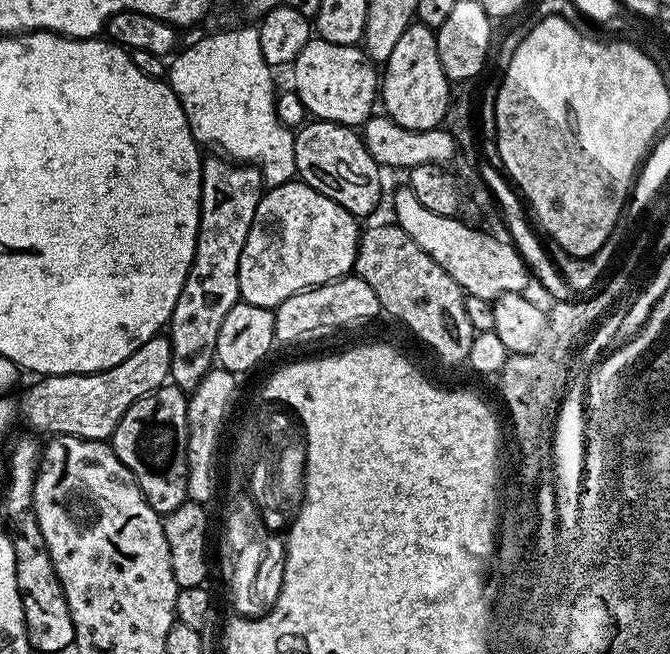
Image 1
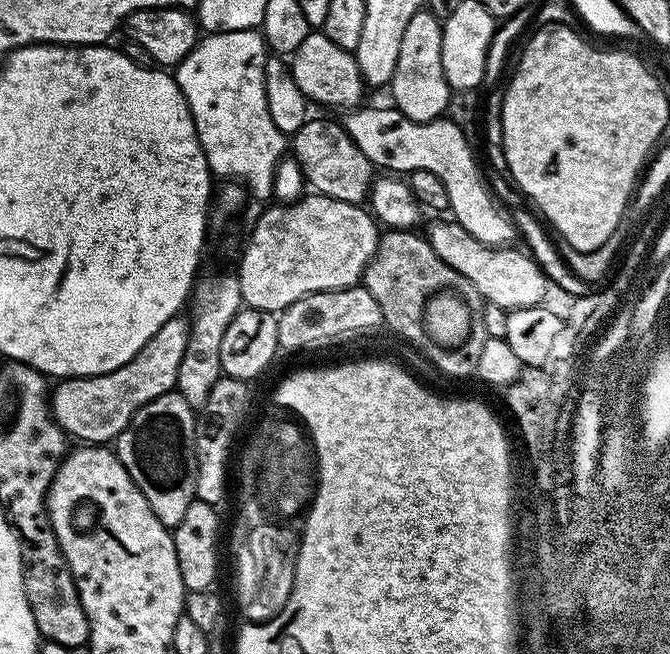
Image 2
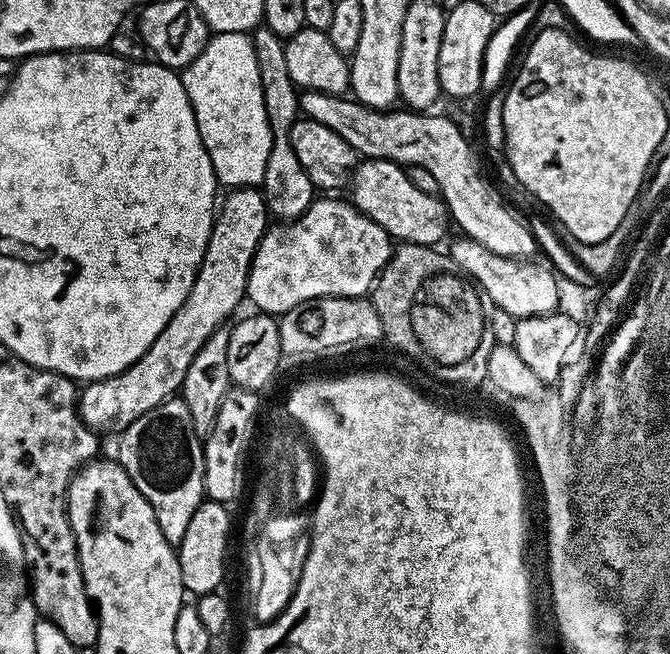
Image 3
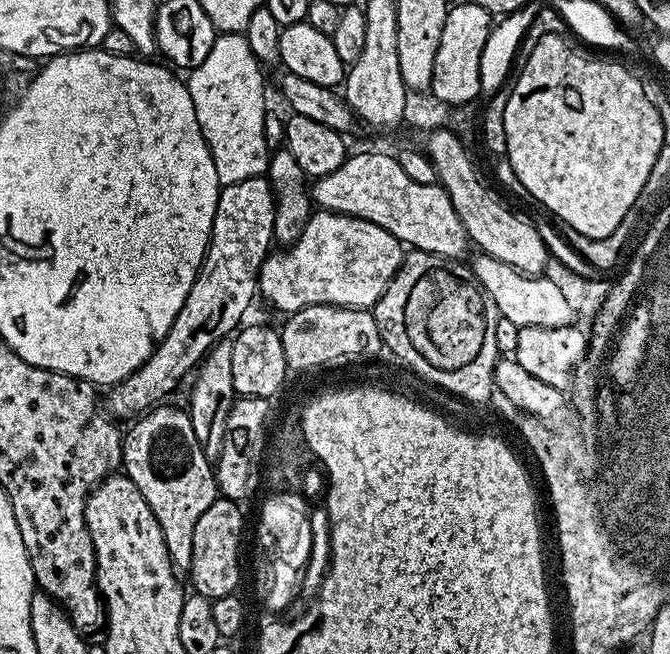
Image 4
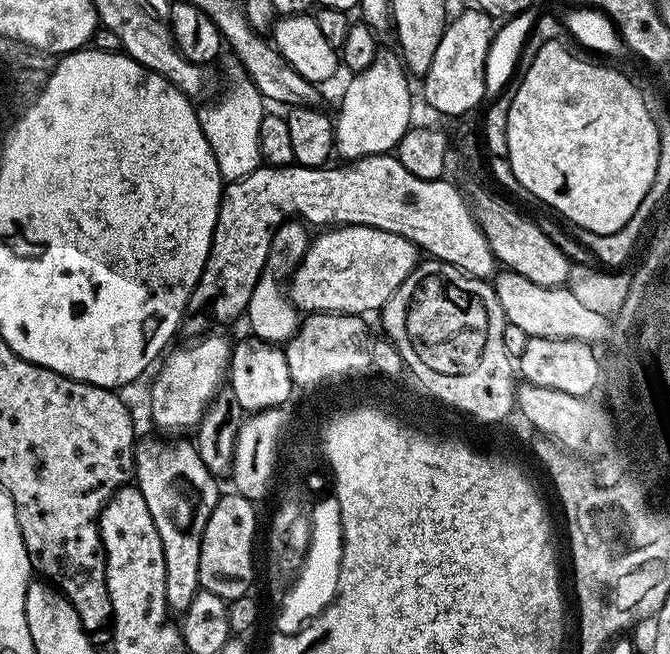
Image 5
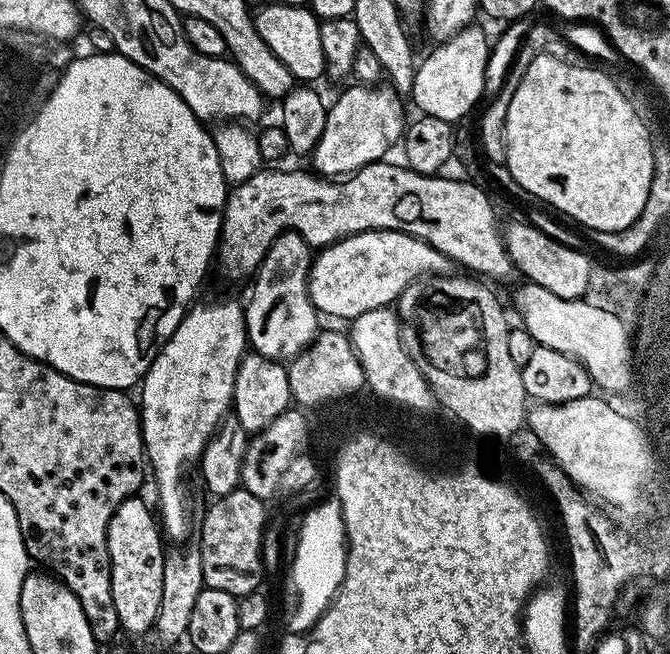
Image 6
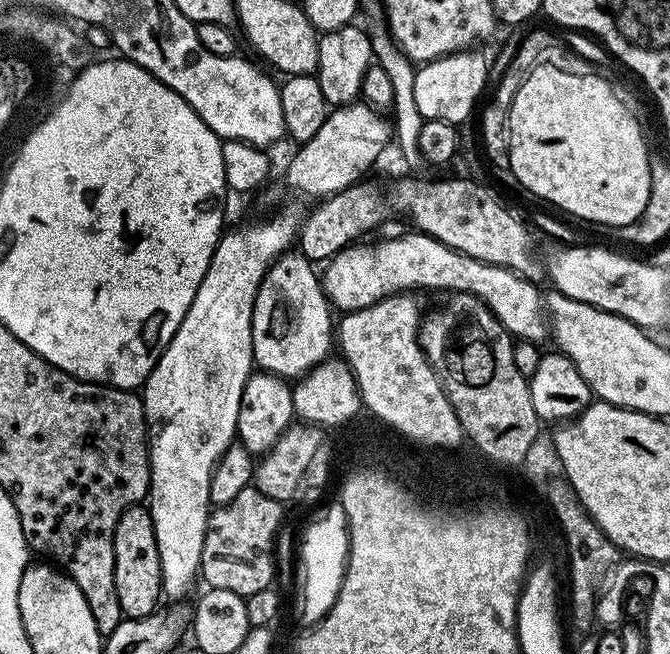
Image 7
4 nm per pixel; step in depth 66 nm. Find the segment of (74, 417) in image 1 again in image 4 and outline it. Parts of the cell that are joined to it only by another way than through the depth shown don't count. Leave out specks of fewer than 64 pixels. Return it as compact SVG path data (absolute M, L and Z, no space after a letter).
M267 175L246 178L246 182L234 182L221 187L218 206L214 210L208 249L200 264L198 274L194 278L194 286L190 286L190 294L186 294L186 302L182 310L178 310L178 318L174 318L170 330L158 341L148 361L138 370L131 372L126 379L119 380L117 384L107 389L106 412L109 417L132 415L135 417L167 401L164 399L175 390L178 384L183 382L184 375L188 371L191 373L219 340L231 337L241 327L240 319L247 314L252 299L257 299L258 296L260 262L268 255L274 244L272 231L274 230L275 209L276 197L272 195L272 187L268 185Z

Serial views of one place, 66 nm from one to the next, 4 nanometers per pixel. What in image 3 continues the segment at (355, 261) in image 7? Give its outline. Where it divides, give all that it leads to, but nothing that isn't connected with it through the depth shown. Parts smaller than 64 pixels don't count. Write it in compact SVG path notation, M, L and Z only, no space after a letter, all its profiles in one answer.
M313 199L312 204L296 220L273 223L258 242L248 275L247 299L257 313L277 318L302 302L310 302L327 296L363 296L371 293L380 272L388 265L394 251L393 237L378 222L362 214L347 199Z

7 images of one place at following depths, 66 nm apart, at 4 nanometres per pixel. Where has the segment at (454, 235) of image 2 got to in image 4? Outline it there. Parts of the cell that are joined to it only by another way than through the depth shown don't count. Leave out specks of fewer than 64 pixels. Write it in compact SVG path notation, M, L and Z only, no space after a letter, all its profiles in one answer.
M476 254L470 261L470 267L472 275L483 288L484 295L494 308L496 304L496 312L516 323L519 329L526 326L566 328L573 323L574 313L555 279L547 280L547 275L544 274L528 276L514 266L506 266L506 262L498 262L498 258L483 254Z

